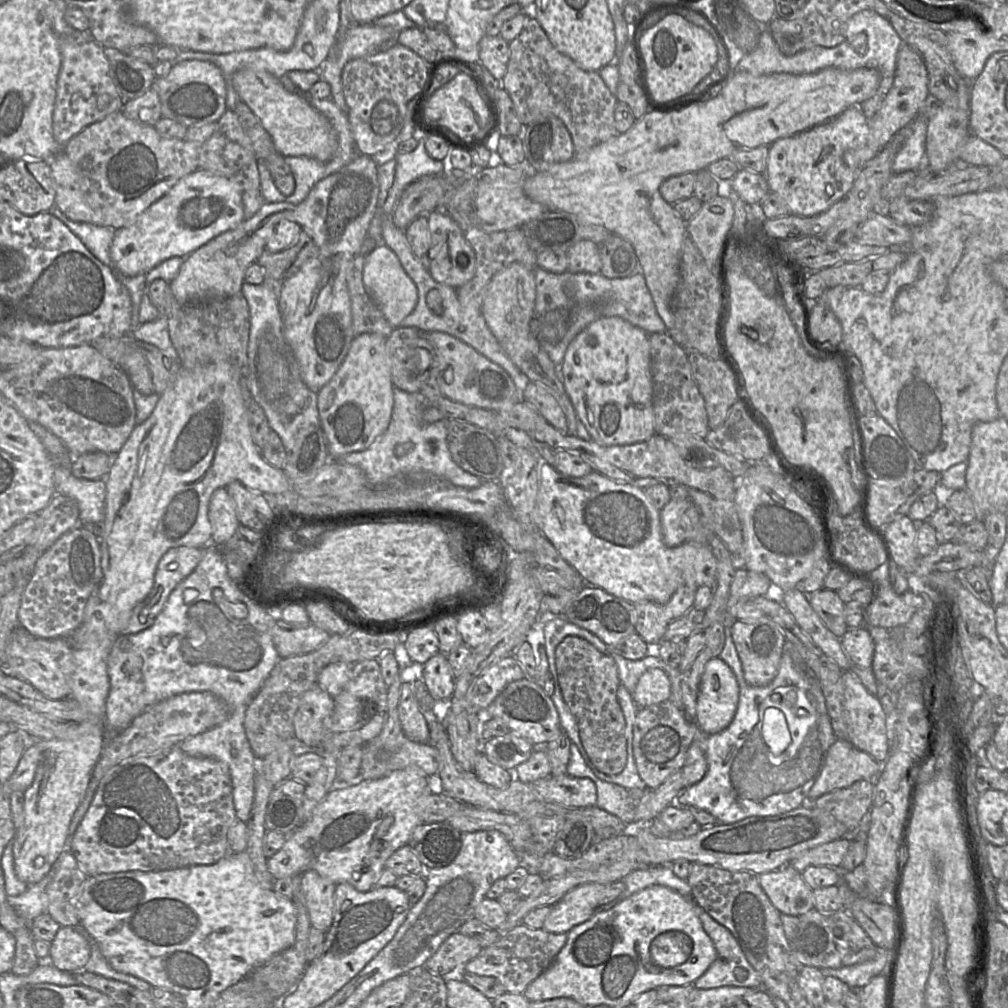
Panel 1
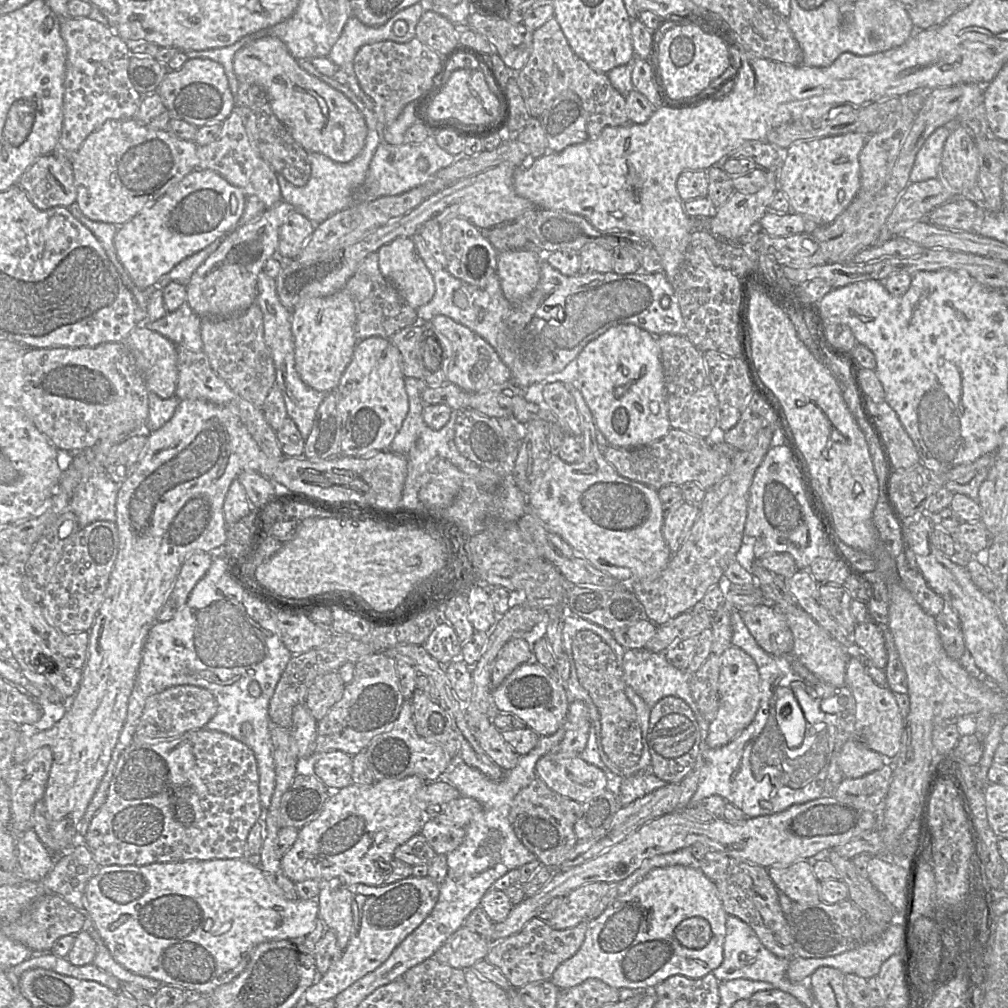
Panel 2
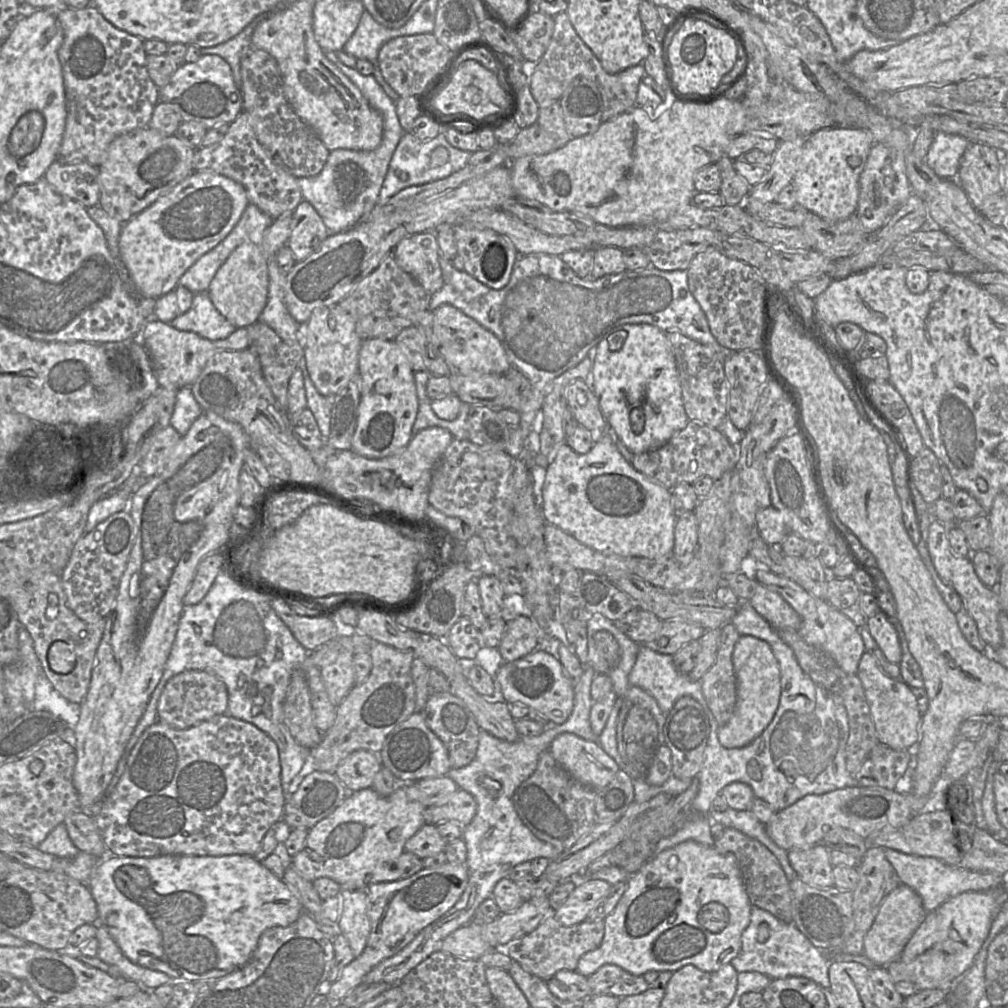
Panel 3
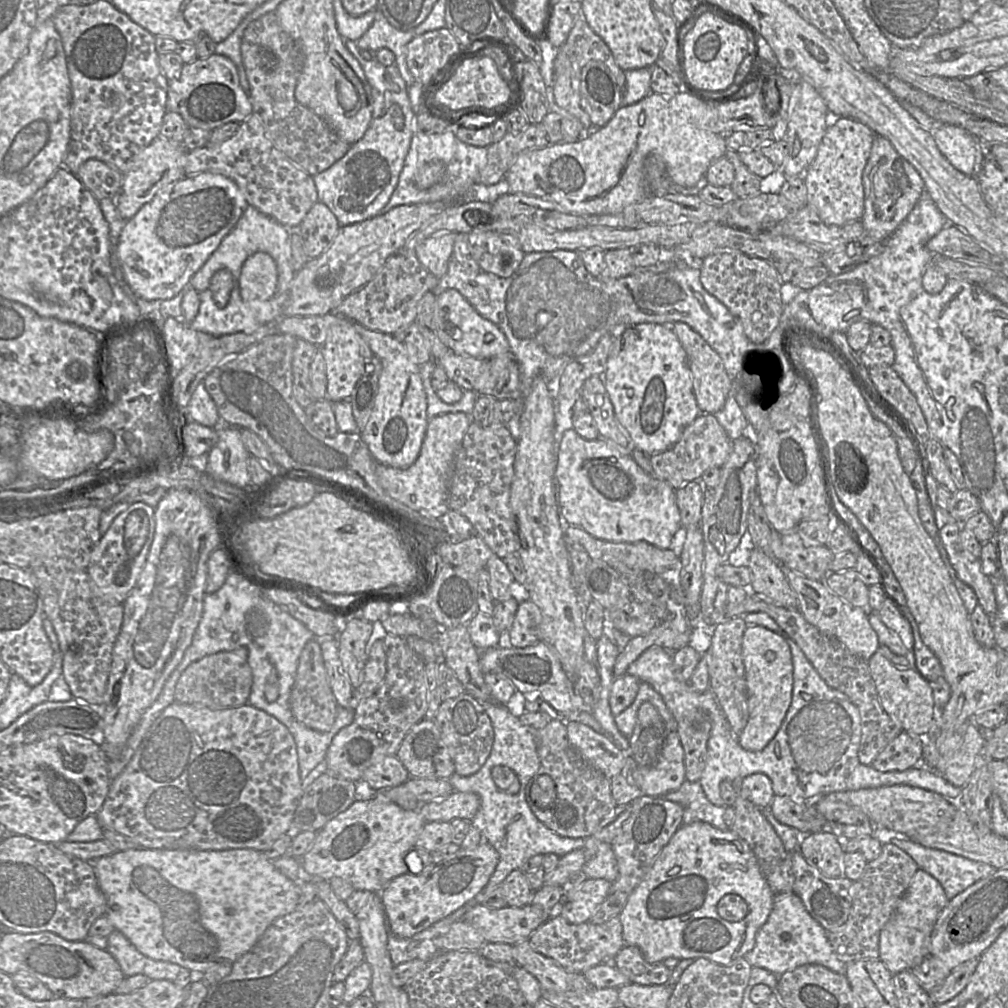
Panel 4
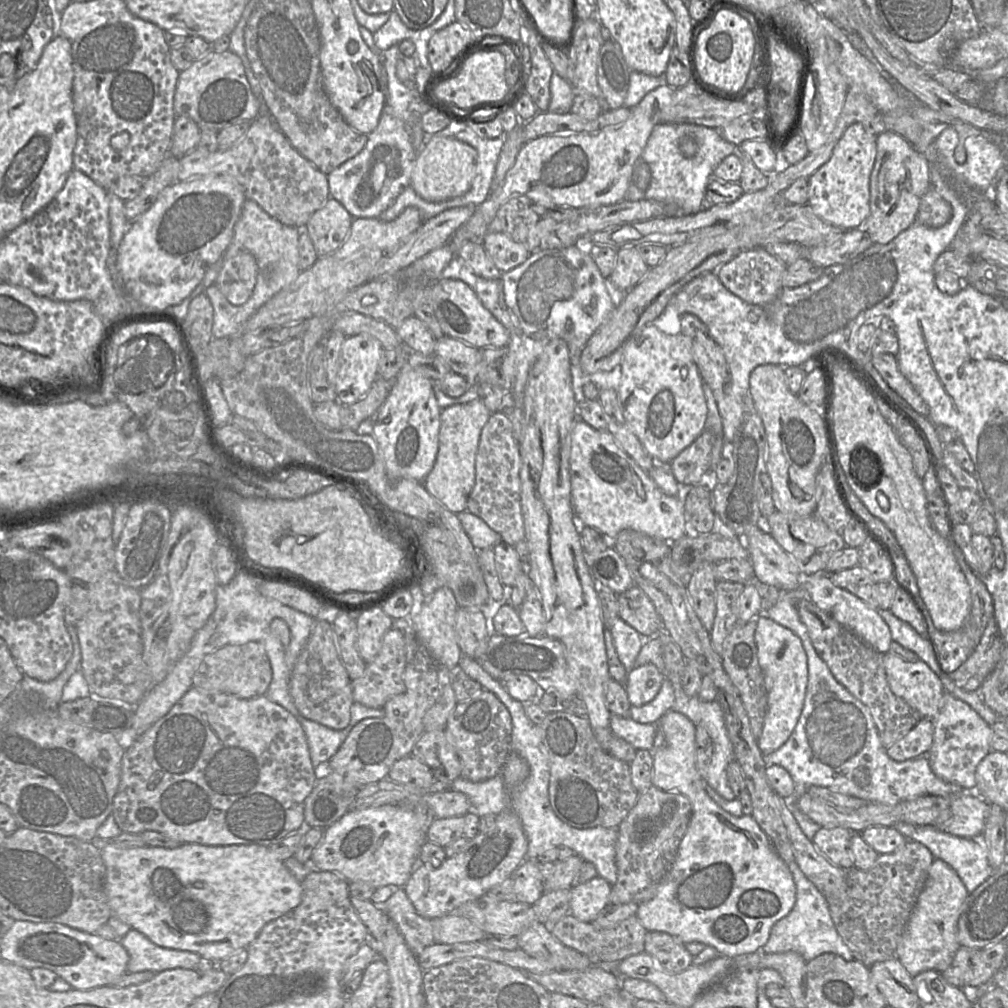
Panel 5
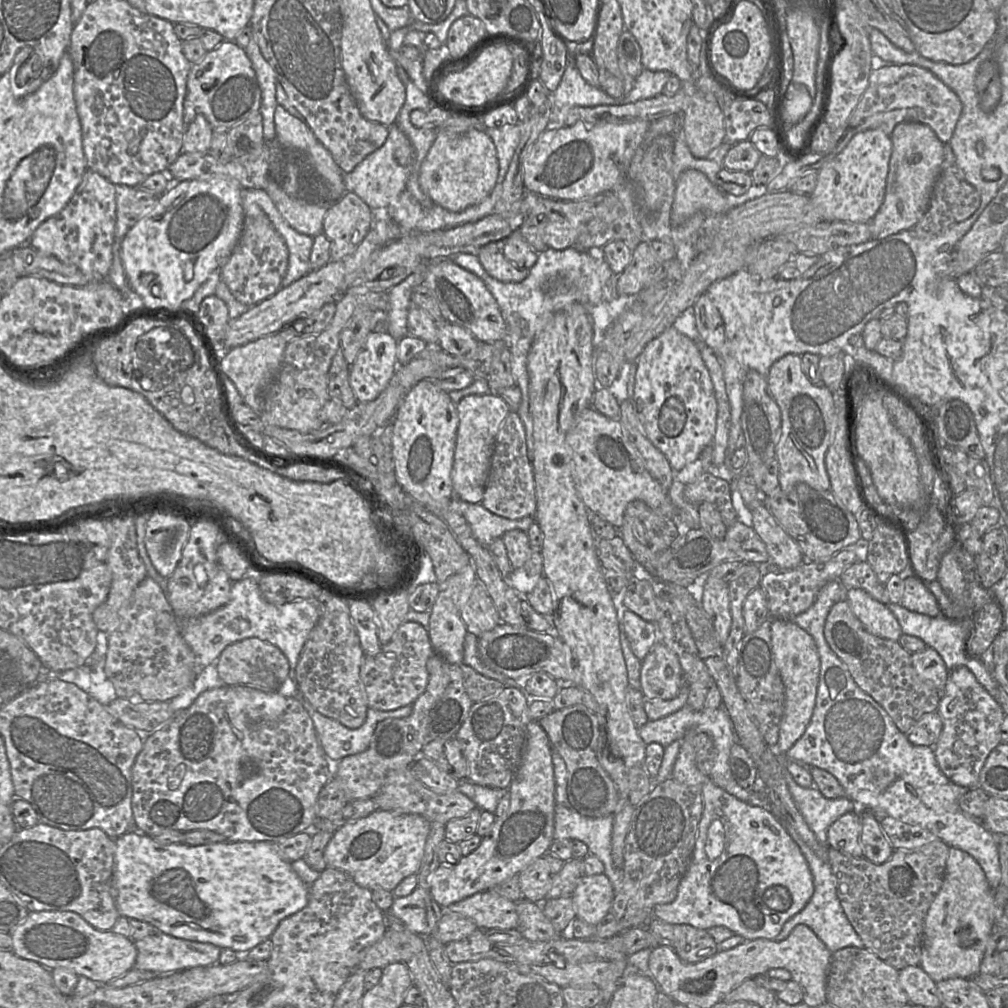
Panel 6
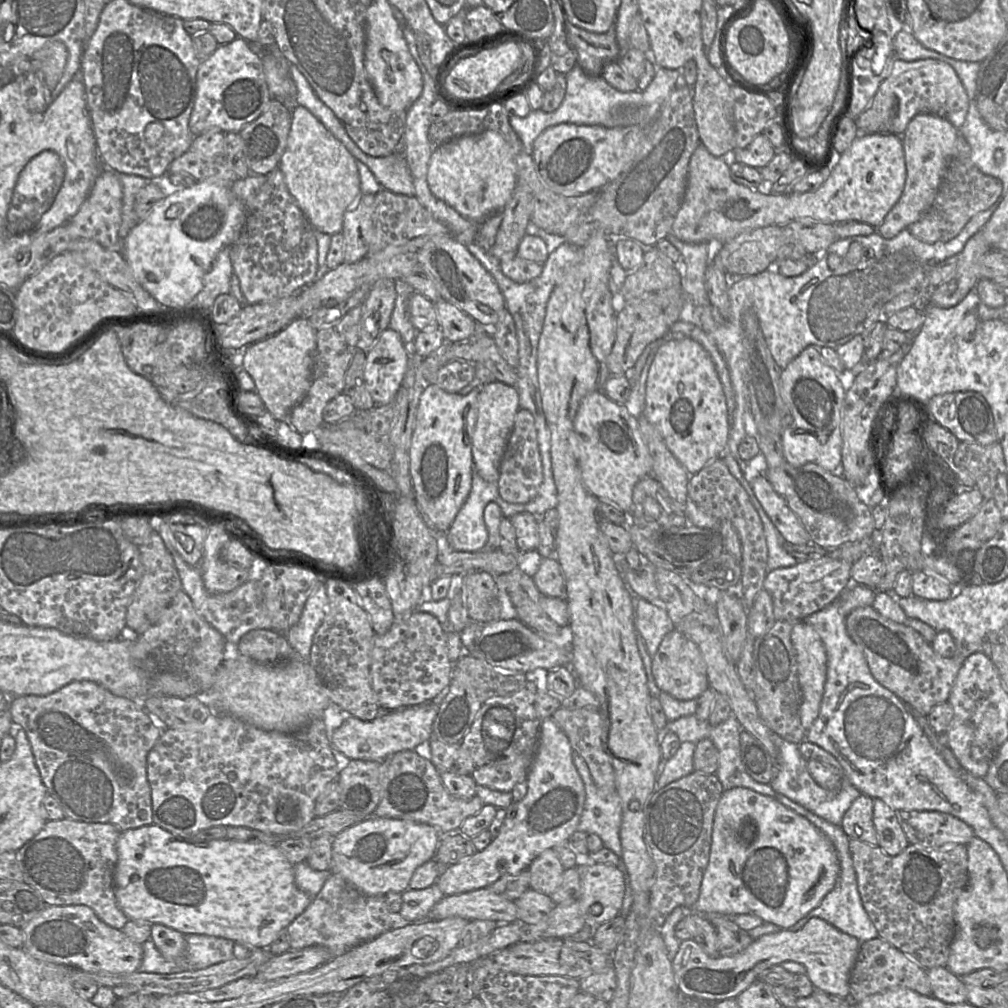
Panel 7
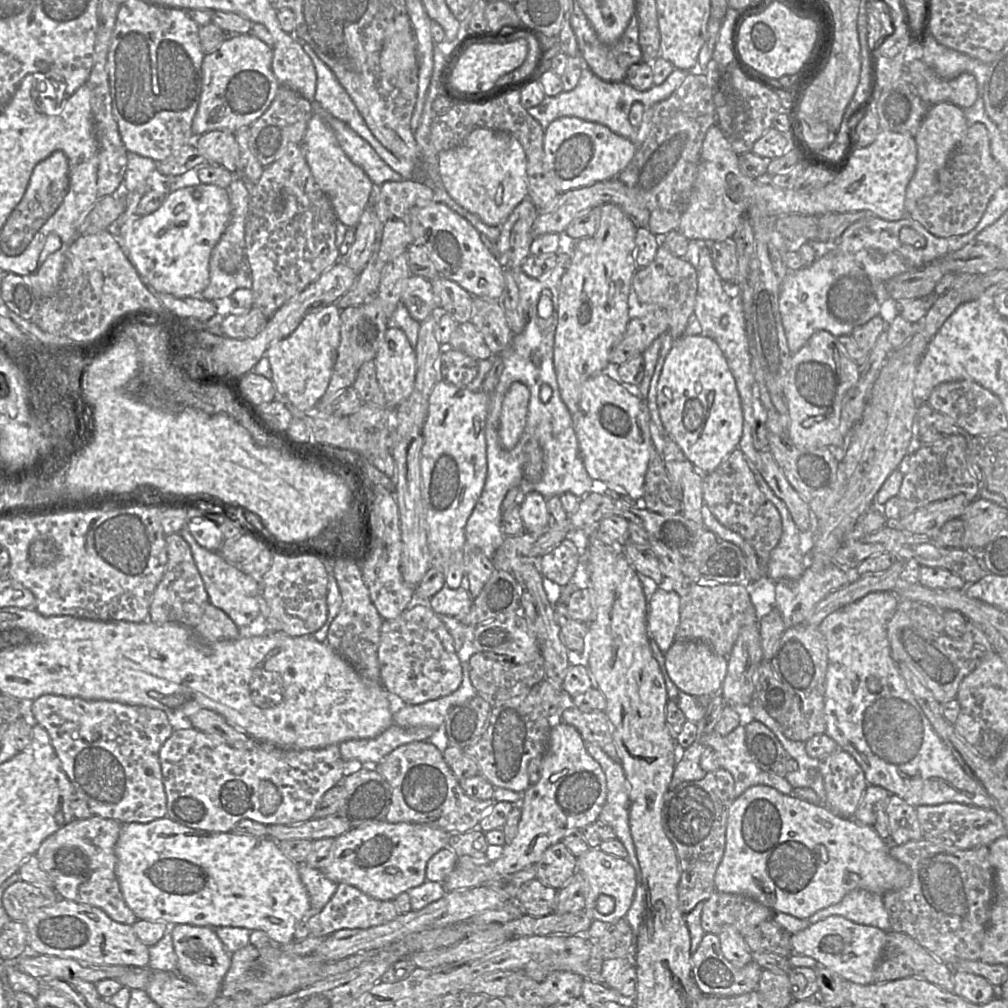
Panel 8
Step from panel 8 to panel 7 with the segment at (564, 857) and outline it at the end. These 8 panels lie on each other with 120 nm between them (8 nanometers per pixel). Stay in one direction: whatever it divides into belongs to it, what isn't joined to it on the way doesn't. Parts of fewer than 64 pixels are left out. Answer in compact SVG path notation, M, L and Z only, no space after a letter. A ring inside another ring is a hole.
M550 848L538 855L528 868L530 872L529 888L551 896L561 885L562 866L555 849Z

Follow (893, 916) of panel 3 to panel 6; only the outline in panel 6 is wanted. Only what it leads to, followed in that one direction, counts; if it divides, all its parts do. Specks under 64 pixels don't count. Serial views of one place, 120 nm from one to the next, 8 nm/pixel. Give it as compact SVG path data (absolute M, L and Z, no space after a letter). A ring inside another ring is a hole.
M951 848L943 885L924 921L921 967L935 982L979 974L993 930L994 889L980 864L967 852Z

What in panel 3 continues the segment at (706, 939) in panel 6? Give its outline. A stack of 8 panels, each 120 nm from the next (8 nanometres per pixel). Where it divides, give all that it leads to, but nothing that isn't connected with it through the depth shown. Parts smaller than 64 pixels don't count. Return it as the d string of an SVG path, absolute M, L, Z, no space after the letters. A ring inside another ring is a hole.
M606 964L588 977L589 997L608 994L623 998L645 992L650 984L644 975L633 975L614 964Z

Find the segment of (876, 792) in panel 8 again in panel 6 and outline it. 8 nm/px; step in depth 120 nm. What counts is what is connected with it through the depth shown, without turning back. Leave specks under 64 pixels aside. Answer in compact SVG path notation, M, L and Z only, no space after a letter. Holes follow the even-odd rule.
M850 811L839 817L828 829L826 845L853 857L863 856L862 815Z

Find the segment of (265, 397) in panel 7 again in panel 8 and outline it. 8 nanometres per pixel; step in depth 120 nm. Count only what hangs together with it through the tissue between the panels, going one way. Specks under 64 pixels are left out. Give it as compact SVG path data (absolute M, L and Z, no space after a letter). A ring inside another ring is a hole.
M335 303L310 311L289 336L280 339L267 349L265 357L271 367L271 380L277 400L290 403L299 411L317 405L324 395L333 372L340 342L341 309Z

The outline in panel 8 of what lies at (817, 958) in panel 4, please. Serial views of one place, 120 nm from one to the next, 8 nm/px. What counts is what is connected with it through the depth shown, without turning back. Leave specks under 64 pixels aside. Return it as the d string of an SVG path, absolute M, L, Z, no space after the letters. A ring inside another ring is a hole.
M863 889L849 892L839 903L819 910L807 920L813 924L829 916L842 916L857 924L890 931L889 915L882 895Z

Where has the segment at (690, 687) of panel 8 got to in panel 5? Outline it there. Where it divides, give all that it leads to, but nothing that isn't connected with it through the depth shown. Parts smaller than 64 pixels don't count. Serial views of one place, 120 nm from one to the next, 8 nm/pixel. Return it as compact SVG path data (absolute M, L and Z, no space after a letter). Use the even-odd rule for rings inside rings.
M648 663L631 669L624 685L630 704L637 707L652 701L664 680L664 674L654 664Z

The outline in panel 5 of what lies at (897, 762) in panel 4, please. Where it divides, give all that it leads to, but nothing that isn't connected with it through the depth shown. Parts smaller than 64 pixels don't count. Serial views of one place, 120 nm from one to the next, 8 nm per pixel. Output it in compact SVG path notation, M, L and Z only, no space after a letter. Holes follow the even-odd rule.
M922 719L907 735L887 749L895 761L902 762L927 755L934 738L934 720Z

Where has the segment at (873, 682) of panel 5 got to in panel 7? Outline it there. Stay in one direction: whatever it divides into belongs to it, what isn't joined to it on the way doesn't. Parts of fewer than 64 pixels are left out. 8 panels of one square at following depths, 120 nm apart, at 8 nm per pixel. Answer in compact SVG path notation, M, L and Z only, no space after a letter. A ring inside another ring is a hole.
M872 606L859 607L846 618L846 629L853 641L862 649L874 678L884 687L895 693L913 713L927 716L931 710L948 701L952 687L965 659L956 645L953 657L938 655L919 632L905 624L897 623L881 615Z

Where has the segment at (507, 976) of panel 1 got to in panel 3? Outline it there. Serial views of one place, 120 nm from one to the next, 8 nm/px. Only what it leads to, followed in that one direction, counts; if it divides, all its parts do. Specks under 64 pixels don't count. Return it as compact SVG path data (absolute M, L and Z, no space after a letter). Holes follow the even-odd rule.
M551 913L532 932L522 936L507 947L499 949L504 949L509 957L519 963L526 972L547 981L559 971L575 970L579 959L585 953L596 949L601 944L604 936L604 925L603 920L585 920L573 926L563 926L553 917L553 913Z

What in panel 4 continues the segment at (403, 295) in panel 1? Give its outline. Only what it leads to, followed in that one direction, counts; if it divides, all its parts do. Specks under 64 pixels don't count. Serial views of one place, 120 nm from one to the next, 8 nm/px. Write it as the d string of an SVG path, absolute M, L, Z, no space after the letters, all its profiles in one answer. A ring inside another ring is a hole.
M436 232L414 248L419 262L439 279L447 272L448 262L452 258L453 246L458 234Z

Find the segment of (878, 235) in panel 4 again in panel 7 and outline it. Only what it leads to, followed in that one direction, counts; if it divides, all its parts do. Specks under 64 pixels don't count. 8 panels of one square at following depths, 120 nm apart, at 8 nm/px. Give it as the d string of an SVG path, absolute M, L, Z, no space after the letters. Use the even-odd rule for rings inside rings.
M919 114L901 135L905 154L906 181L903 192L876 231L885 239L892 239L902 230L919 221L933 205L946 173L959 129L948 120L932 114Z

